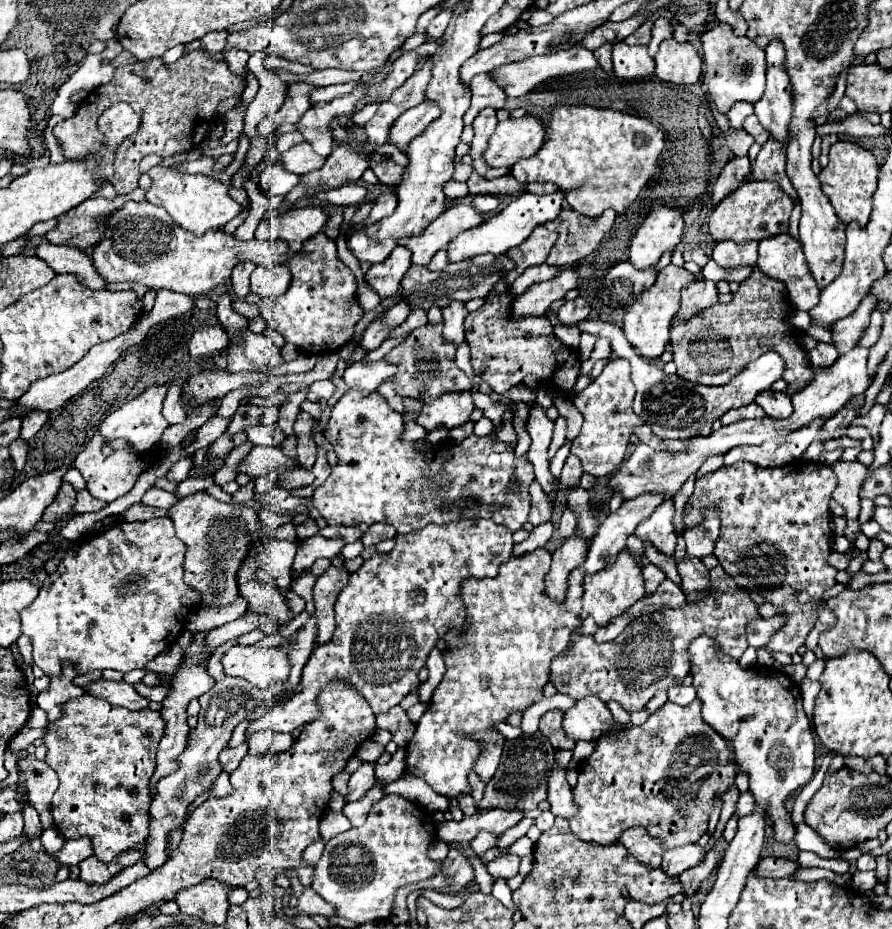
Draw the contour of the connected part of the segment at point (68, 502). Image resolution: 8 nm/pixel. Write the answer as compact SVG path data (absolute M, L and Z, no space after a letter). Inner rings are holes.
M63 484L55 496L55 500L45 508L43 512L43 522L55 522L61 516L73 512L73 502L75 502L75 490L71 484Z

